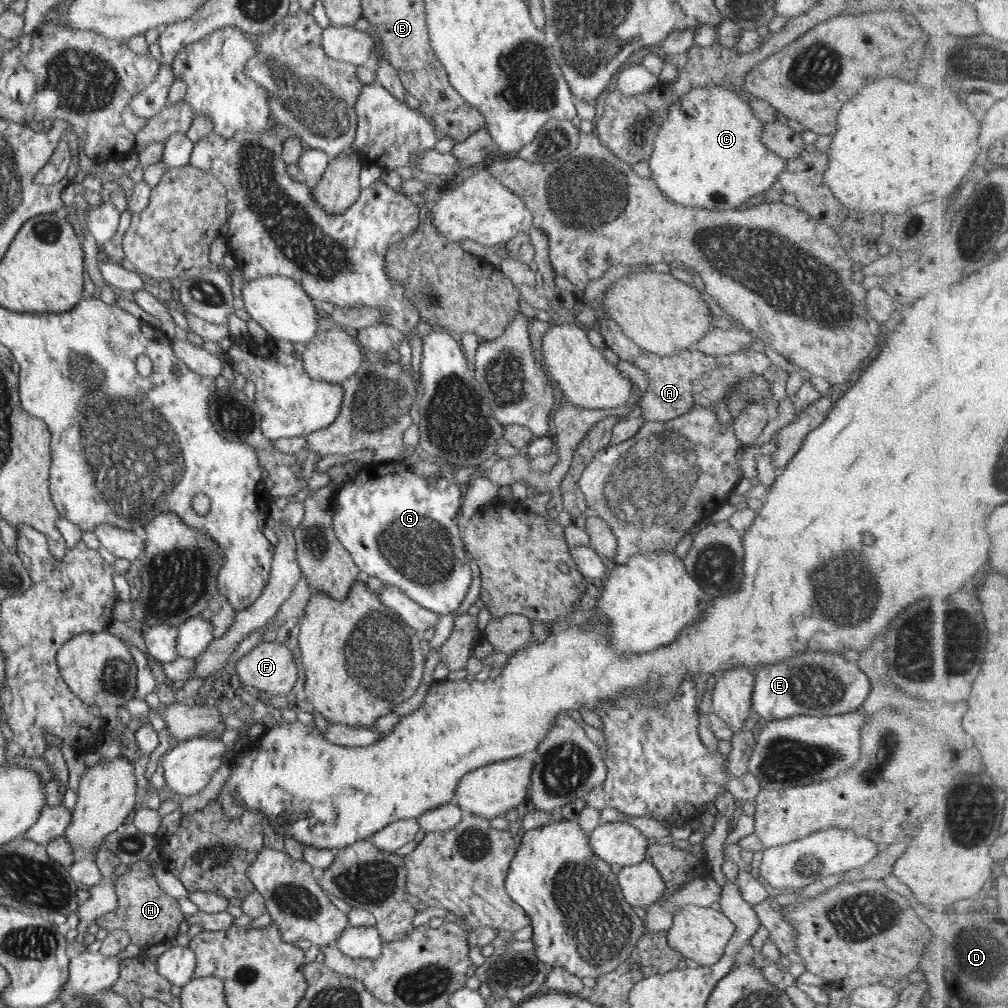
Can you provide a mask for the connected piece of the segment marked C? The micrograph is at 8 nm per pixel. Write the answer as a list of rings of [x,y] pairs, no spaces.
[[[708,85],[706,87],[694,87],[690,88],[689,91],[682,95],[678,101],[675,101],[668,112],[668,117],[664,120],[664,124],[658,130],[658,133],[655,135],[654,147],[652,150],[652,155],[648,159],[648,166],[652,175],[650,179],[656,185],[656,188],[660,190],[666,198],[670,198],[672,202],[676,202],[677,205],[686,206],[686,207],[696,207],[702,210],[706,209],[715,209],[715,210],[726,210],[726,209],[737,209],[742,204],[746,203],[748,199],[756,196],[757,194],[763,194],[764,191],[767,191],[772,187],[772,185],[778,185],[778,174],[780,174],[787,167],[786,160],[780,158],[768,150],[766,146],[762,143],[762,129],[764,129],[764,124],[760,122],[754,112],[752,107],[748,105],[749,102],[740,98],[736,95],[734,91],[726,89],[725,86],[720,85]]]

